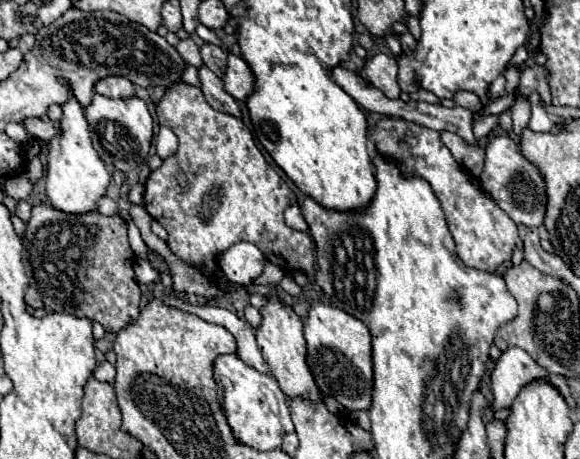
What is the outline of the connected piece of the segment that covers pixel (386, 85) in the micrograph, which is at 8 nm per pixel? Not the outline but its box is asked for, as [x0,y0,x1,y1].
[357,54,401,98]

